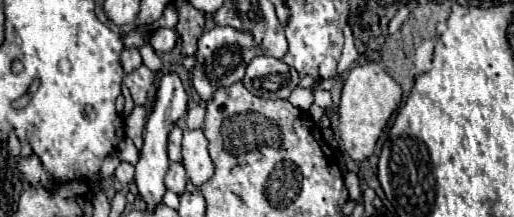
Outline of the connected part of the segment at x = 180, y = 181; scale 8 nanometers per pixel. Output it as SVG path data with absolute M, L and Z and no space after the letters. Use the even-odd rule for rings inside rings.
M171 162L171 168L169 168L167 178L165 178L165 186L167 186L167 190L171 190L171 192L175 192L175 194L179 196L179 194L185 192L187 182L189 182L189 178L187 178L187 172L185 172L183 164L179 164L179 162Z

